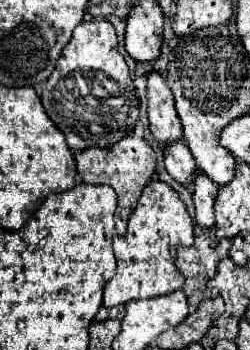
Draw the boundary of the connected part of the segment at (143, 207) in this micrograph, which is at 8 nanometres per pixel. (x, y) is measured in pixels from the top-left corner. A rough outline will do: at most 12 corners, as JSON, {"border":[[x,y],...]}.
{"border":[[152,180],[114,238],[104,306],[176,292],[194,220]]}

